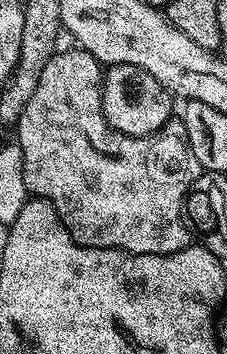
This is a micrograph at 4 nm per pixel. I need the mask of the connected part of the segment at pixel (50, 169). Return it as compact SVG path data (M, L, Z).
M81 49L62 50L55 50L48 65L44 65L44 73L40 73L40 81L36 84L36 93L32 93L32 101L28 101L28 105L24 105L24 113L20 113L16 124L16 130L18 130L16 142L22 150L22 176L27 192L39 199L46 199L54 206L60 221L81 247L115 247L121 251L130 251L134 255L171 255L180 249L191 246L192 232L184 215L182 219L182 202L186 199L186 191L188 195L188 192L193 188L194 180L203 174L203 169L200 161L196 161L196 153L192 153L192 149L188 145L186 130L181 118L172 117L160 130L154 131L150 135L125 135L119 131L113 131L106 123L102 112L102 76L104 71L98 59L92 57L92 53Z

